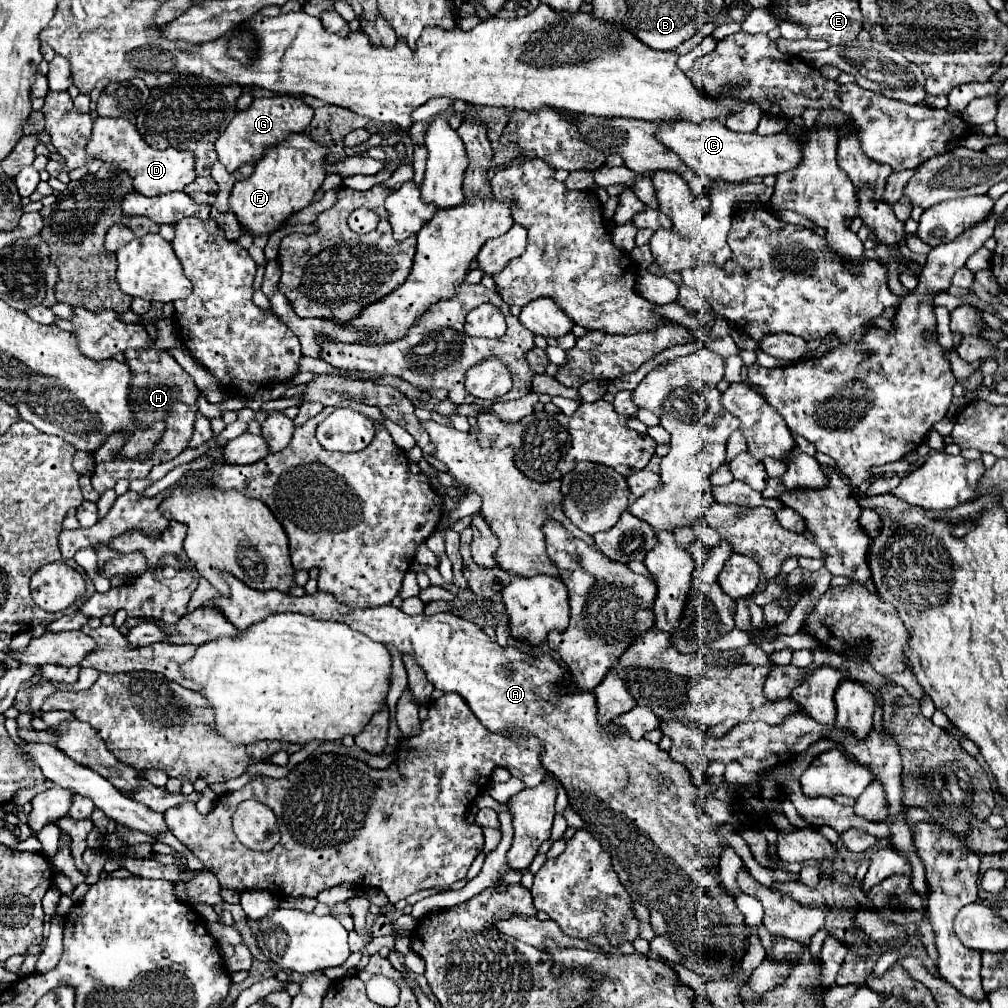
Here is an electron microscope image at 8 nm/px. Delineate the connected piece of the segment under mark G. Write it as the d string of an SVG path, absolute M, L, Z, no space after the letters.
M284 94L284 96L254 99L246 110L240 110L234 116L234 120L222 132L222 136L218 136L216 140L218 160L228 168L228 172L234 172L244 162L256 162L262 156L264 148L278 144L286 134L304 132L312 116L314 116L312 108L296 96Z

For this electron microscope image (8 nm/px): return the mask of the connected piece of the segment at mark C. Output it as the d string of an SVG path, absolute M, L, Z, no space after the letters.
M706 120L702 124L690 124L690 122L660 122L656 140L664 144L668 150L680 156L680 160L694 170L698 176L716 180L724 178L730 182L750 180L754 176L768 176L768 174L782 174L792 170L802 156L800 154L800 142L790 140L790 136L774 134L774 136L760 136L760 134L740 134L728 130L722 122Z

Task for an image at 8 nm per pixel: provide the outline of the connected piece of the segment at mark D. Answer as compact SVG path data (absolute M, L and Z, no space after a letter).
M96 118L92 138L86 146L88 158L112 162L118 170L126 170L134 180L134 190L144 196L160 196L174 190L184 190L194 180L194 154L178 148L156 150L148 146L138 134L136 126L122 118Z

